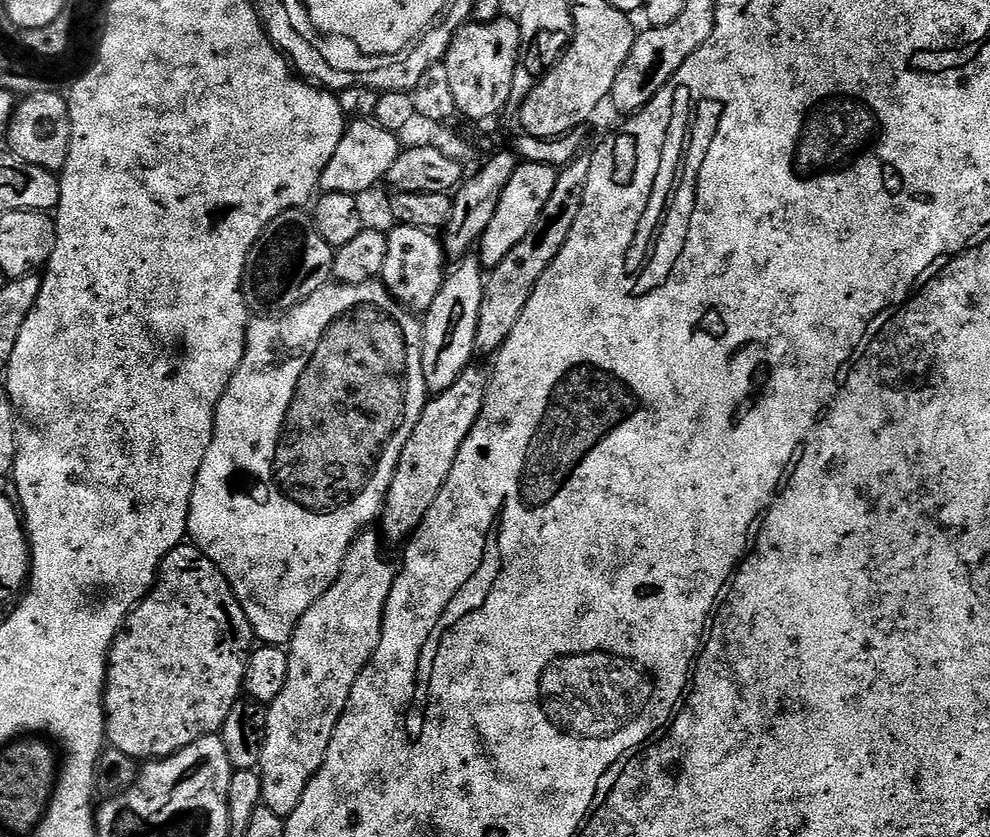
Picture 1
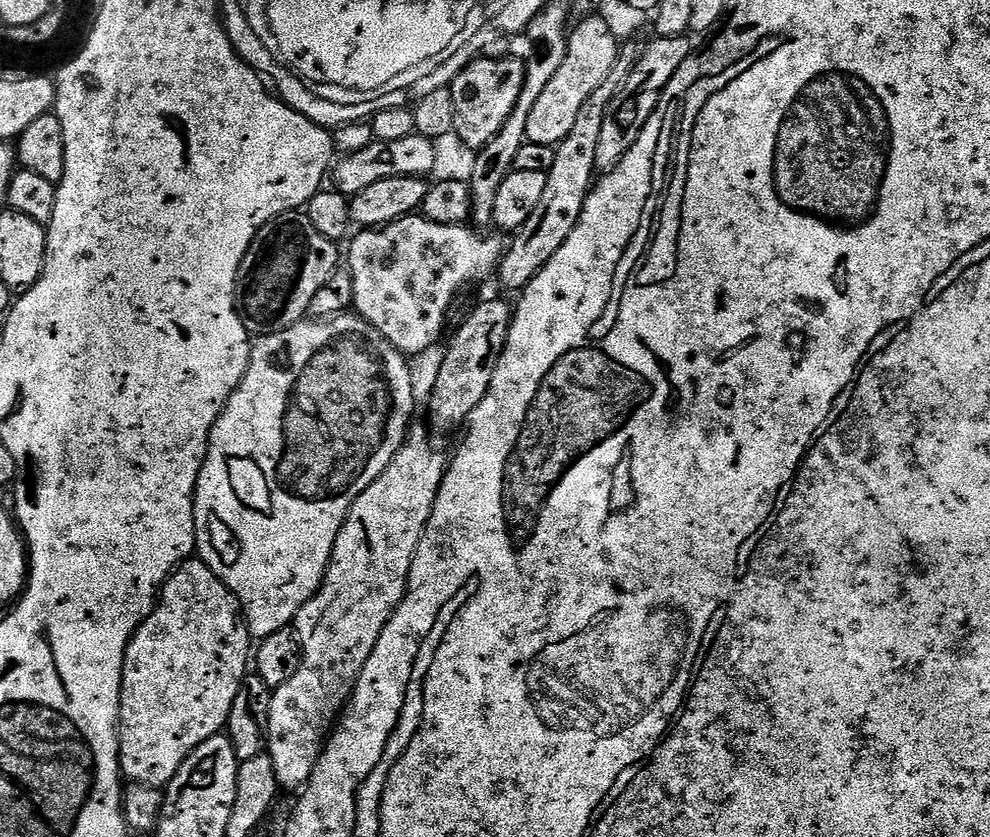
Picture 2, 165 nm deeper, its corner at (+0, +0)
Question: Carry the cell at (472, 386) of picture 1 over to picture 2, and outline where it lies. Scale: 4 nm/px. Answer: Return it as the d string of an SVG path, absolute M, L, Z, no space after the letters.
M484 300L461 322L460 329L453 334L452 341L444 352L444 361L436 372L432 397L428 400L428 416L432 419L431 427L437 433L452 432L459 424L460 427L467 425L478 402L486 398L486 390L490 390L492 381L492 371L500 361L504 343L508 340L513 311L513 305L504 300Z

